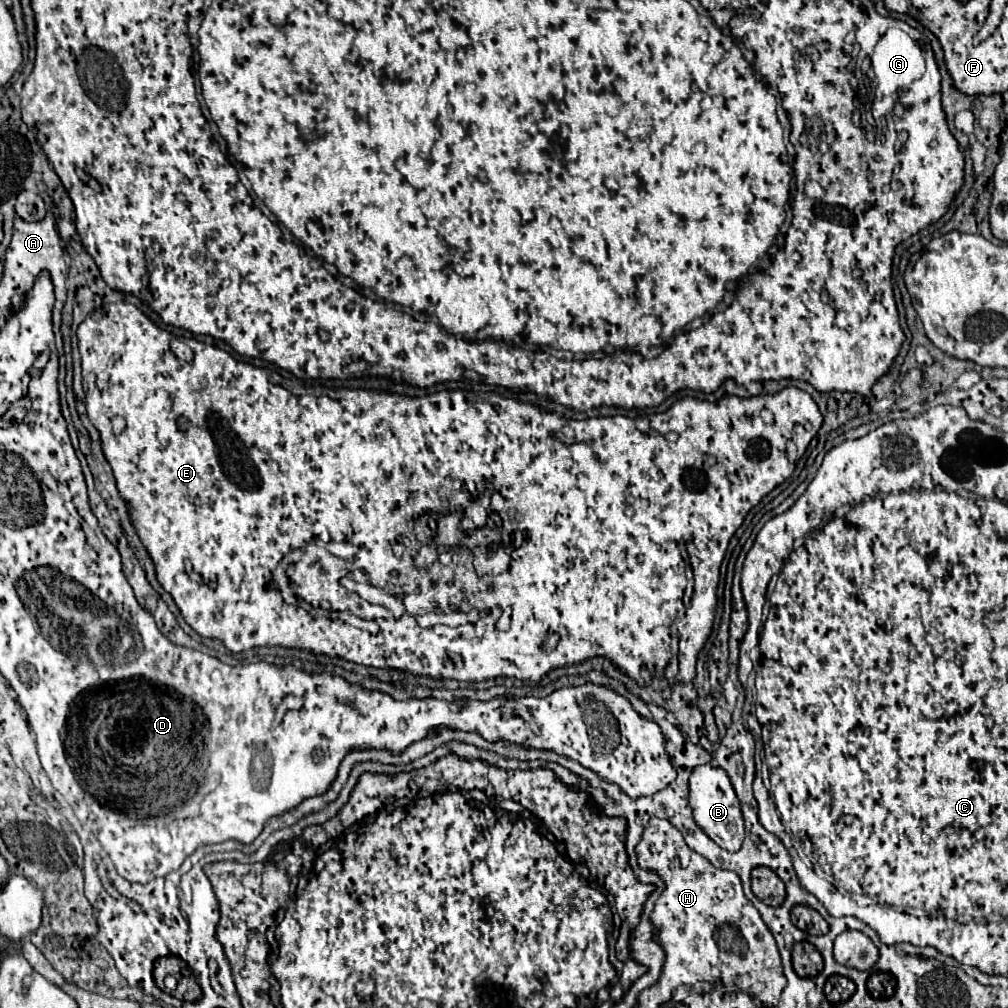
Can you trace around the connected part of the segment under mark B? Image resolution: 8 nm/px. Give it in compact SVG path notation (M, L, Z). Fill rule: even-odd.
M699 765L693 769L689 777L689 803L693 809L695 823L725 851L739 851L741 843L745 839L745 827L743 827L743 817L741 817L741 807L739 799L735 795L735 789L721 767L713 765Z

